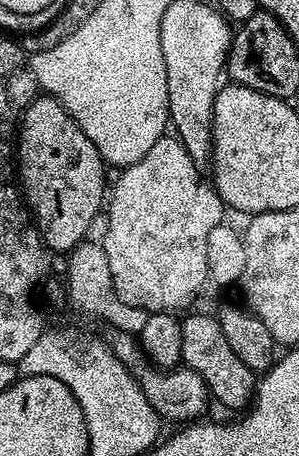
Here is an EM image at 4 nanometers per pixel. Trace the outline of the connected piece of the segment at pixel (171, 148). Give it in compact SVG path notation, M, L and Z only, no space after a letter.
M164 135L160 140L155 142L155 145L143 160L139 160L136 164L126 167L109 198L107 206L107 214L109 210L109 220L107 222L107 230L105 236L101 239L101 245L104 248L104 254L107 256L107 262L110 265L112 280L115 284L116 295L125 304L130 304L132 307L137 307L140 310L146 310L149 313L174 313L177 310L185 307L210 279L208 260L207 260L207 239L210 231L221 223L224 223L227 215L227 207L216 192L216 187L205 177L200 167L196 166L191 160L190 154L183 148L180 141L175 136Z

